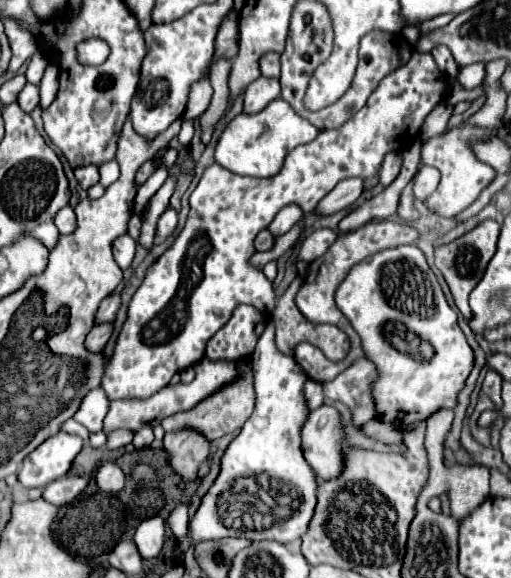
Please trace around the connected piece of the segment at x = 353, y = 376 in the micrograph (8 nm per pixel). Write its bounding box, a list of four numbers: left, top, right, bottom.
[322,358,376,426]

